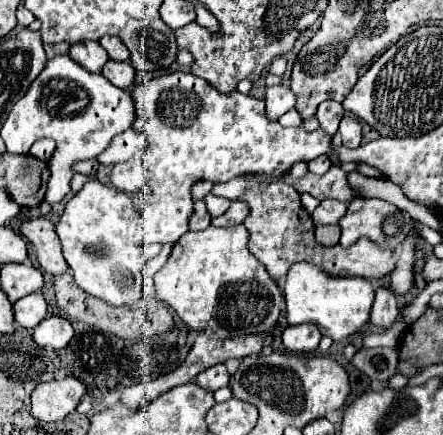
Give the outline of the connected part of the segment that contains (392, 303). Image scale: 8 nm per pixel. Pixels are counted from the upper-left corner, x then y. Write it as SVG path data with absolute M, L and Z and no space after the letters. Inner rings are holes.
M378 288L374 304L372 304L372 312L370 312L370 324L374 328L388 330L388 328L392 328L396 318L398 318L396 296L388 288Z

